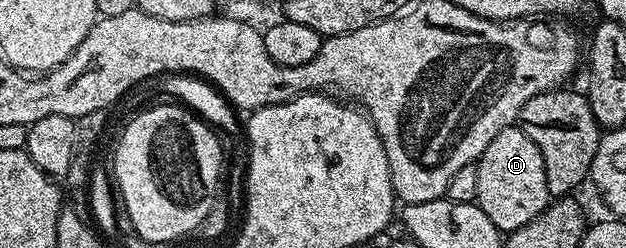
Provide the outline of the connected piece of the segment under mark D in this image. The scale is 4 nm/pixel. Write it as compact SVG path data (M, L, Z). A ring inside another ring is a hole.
M517 125L500 131L496 140L484 148L476 165L480 176L476 205L500 232L524 228L524 224L536 220L536 216L540 216L540 212L550 205L552 196L548 192L544 156L540 156L540 148L532 144L532 140L528 140Z

